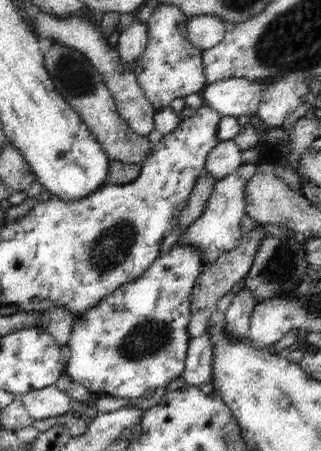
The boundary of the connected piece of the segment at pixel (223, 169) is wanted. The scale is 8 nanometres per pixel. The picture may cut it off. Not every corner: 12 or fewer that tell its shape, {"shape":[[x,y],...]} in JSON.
{"shape":[[233,140],[219,142],[207,156],[206,172],[225,178],[242,165]]}

